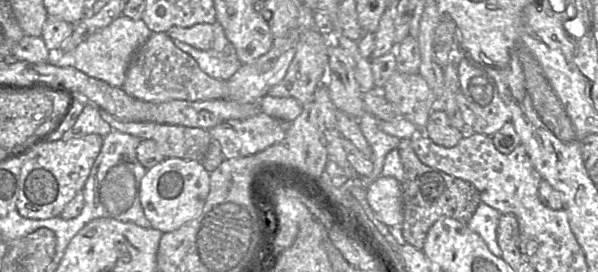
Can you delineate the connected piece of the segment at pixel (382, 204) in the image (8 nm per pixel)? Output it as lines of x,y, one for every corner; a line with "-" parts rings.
380,176
369,183
367,201
378,220
387,226
402,225
402,189
395,178

